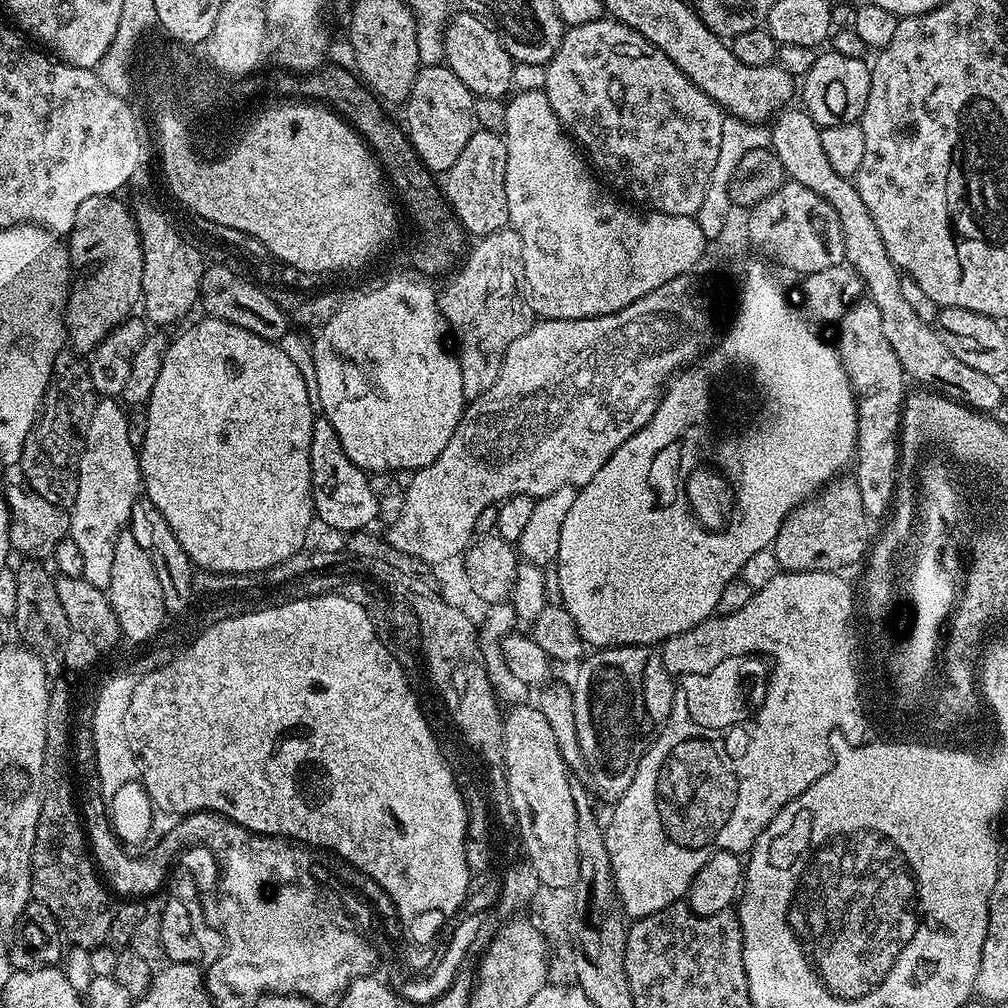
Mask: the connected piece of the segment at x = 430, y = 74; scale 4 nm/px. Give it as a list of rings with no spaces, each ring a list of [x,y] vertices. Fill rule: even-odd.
[[[424,66],[416,75],[414,86],[402,105],[403,127],[410,142],[433,174],[446,174],[470,142],[474,131],[472,118],[472,91],[446,66]]]

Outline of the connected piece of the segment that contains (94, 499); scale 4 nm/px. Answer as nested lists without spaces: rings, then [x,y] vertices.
[[[97,399],[94,418],[90,418],[90,430],[86,430],[84,439],[78,470],[78,494],[68,513],[68,535],[76,543],[78,550],[82,550],[83,578],[92,586],[103,590],[110,586],[114,546],[128,528],[134,502],[142,496],[140,454],[130,444],[128,417],[125,405],[119,399]]]

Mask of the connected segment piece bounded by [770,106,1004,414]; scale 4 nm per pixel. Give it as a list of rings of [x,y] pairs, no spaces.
[[[792,106],[771,121],[770,131],[772,153],[778,162],[782,162],[787,179],[814,190],[814,194],[826,198],[826,202],[834,206],[834,214],[838,214],[842,228],[847,267],[860,275],[867,299],[878,306],[882,334],[886,334],[886,342],[890,342],[890,350],[894,350],[898,357],[905,377],[909,381],[917,380],[921,389],[938,392],[968,408],[985,414],[995,413],[995,408],[1004,400],[1001,381],[990,374],[982,374],[982,370],[973,370],[971,366],[966,366],[966,362],[958,362],[952,348],[944,345],[945,337],[933,325],[922,322],[922,318],[918,318],[918,314],[914,314],[914,309],[906,303],[902,294],[902,273],[890,254],[886,254],[882,234],[878,234],[878,226],[874,226],[874,218],[870,218],[870,210],[866,210],[866,202],[862,202],[862,194],[858,194],[855,183],[830,166],[830,158],[826,158],[822,150],[822,134],[818,125],[807,112]]]

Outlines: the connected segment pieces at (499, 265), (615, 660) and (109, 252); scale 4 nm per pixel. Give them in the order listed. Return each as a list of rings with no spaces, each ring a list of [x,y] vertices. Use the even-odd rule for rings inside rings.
[[[509,226],[479,237],[475,243],[458,271],[445,283],[449,284],[444,292],[442,288],[438,296],[445,325],[460,343],[458,359],[462,370],[462,390],[468,398],[486,394],[486,390],[494,386],[510,342],[526,334],[534,323],[520,235]]]
[[[621,644],[619,648],[601,648],[591,654],[579,661],[576,681],[571,681],[570,684],[574,723],[578,726],[578,746],[582,746],[582,758],[586,758],[591,791],[599,799],[601,796],[604,800],[615,802],[622,798],[622,794],[626,794],[638,762],[672,712],[672,699],[676,697],[676,689],[672,676],[664,665],[663,655],[655,647]]]
[[[115,195],[86,198],[74,214],[74,226],[66,237],[68,259],[74,269],[68,290],[66,336],[71,347],[80,354],[90,354],[114,330],[133,315],[132,308],[142,300],[142,242],[136,228],[136,218],[131,207],[127,208]]]

